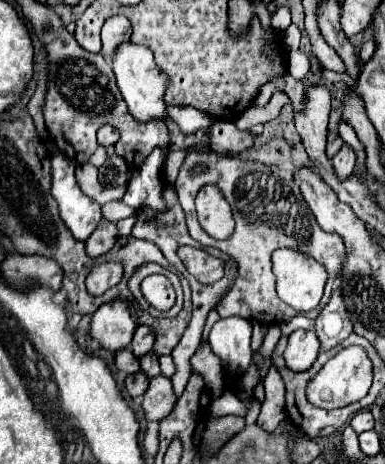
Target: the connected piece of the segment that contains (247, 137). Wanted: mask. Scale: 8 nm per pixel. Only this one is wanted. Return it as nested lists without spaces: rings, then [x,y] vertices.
[[[217,120],[211,126],[211,148],[217,152],[241,152],[255,142],[255,134],[239,130],[235,122]]]

